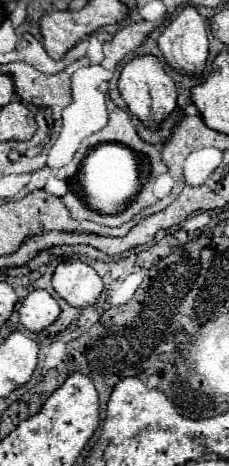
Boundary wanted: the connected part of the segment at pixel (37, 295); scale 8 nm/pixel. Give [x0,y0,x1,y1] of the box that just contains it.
[18,289,60,331]

